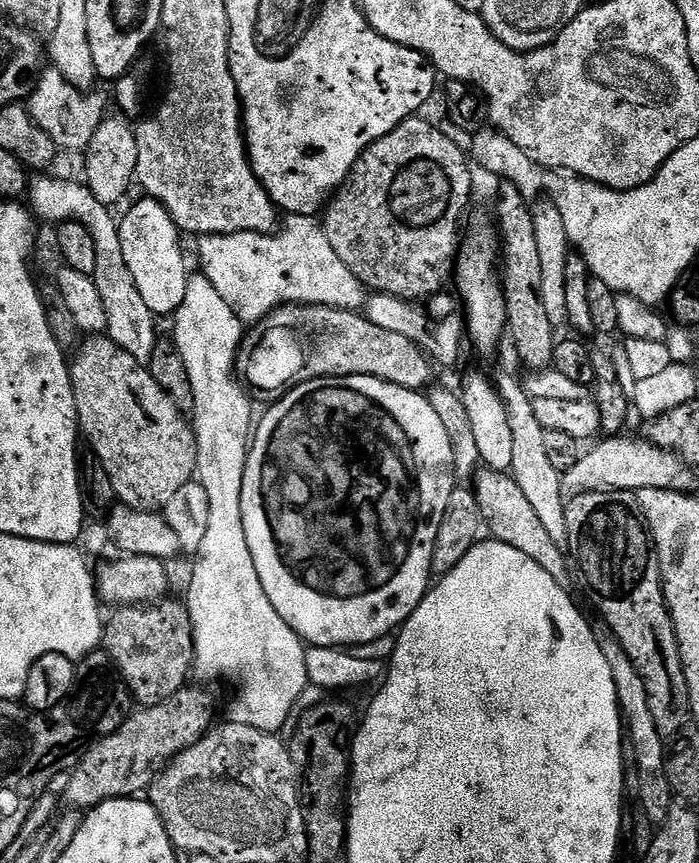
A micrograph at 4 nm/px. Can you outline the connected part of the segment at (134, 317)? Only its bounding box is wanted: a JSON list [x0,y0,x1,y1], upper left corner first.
[82,202,156,361]

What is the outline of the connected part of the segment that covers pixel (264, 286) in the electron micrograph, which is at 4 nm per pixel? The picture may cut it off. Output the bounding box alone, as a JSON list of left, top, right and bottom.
[195,215,362,326]

